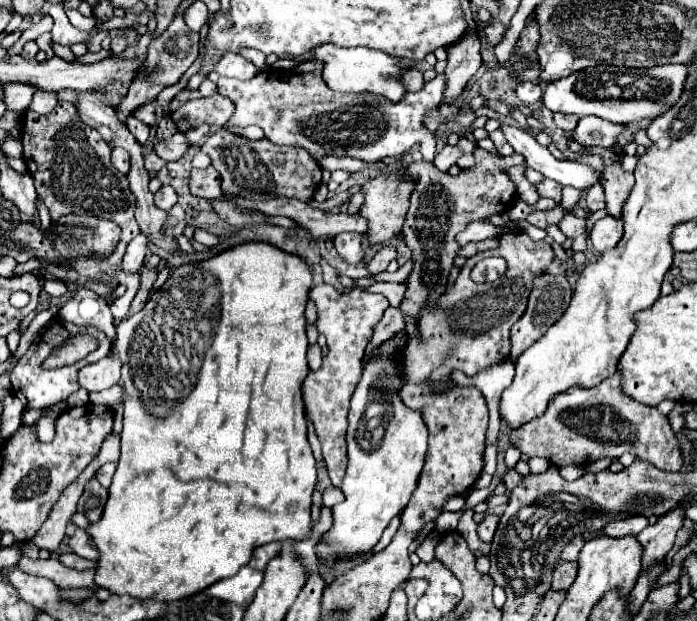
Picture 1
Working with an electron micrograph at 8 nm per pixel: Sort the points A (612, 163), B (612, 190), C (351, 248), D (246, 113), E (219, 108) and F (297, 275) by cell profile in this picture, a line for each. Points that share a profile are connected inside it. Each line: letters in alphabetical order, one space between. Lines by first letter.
A B
C
D
E
F

